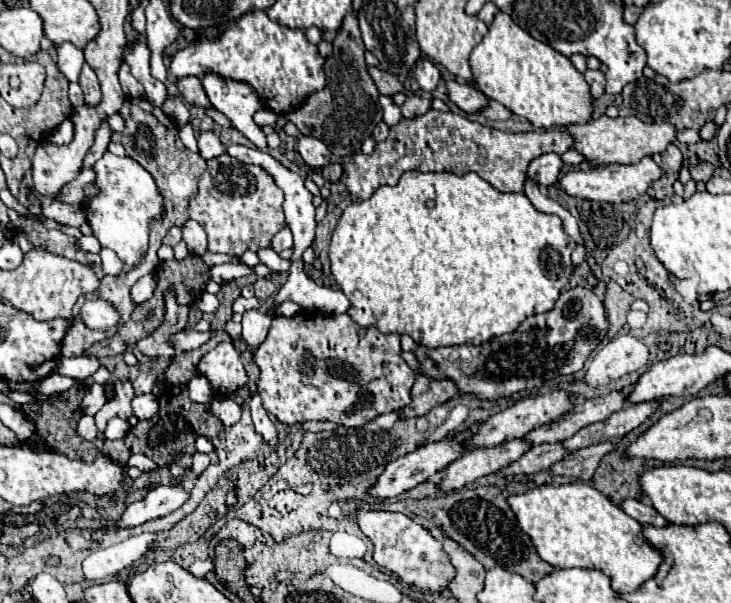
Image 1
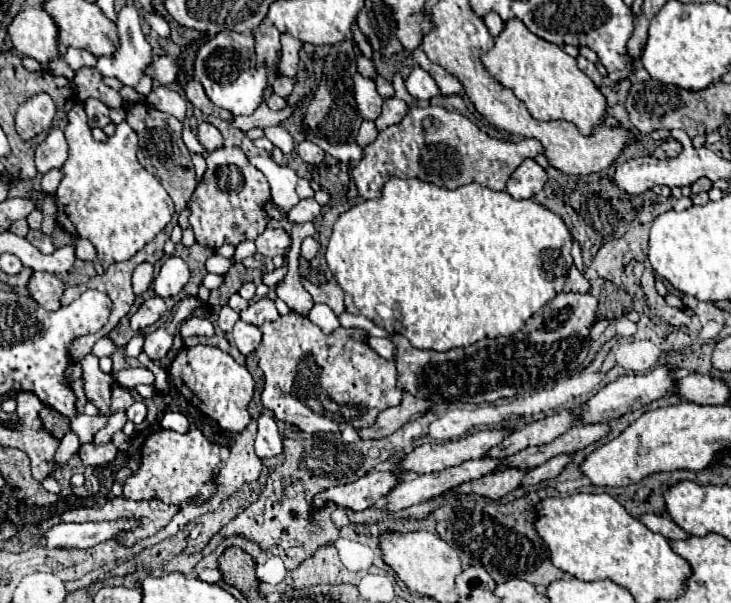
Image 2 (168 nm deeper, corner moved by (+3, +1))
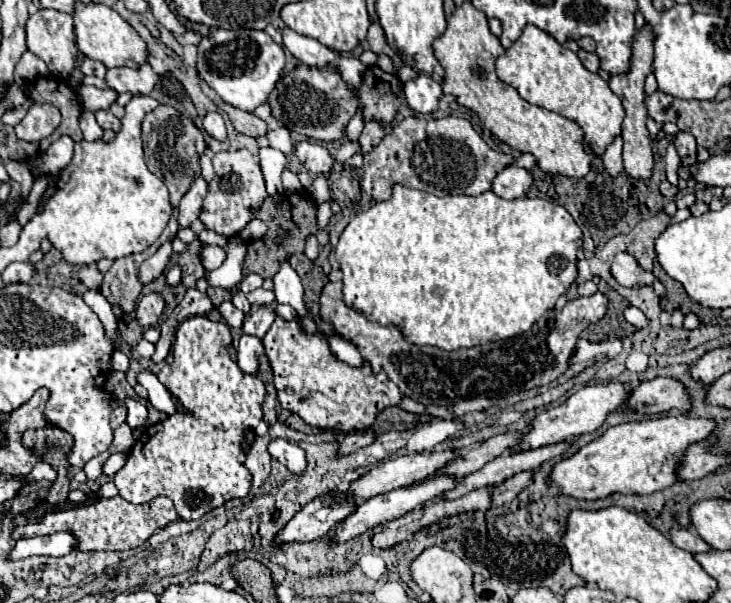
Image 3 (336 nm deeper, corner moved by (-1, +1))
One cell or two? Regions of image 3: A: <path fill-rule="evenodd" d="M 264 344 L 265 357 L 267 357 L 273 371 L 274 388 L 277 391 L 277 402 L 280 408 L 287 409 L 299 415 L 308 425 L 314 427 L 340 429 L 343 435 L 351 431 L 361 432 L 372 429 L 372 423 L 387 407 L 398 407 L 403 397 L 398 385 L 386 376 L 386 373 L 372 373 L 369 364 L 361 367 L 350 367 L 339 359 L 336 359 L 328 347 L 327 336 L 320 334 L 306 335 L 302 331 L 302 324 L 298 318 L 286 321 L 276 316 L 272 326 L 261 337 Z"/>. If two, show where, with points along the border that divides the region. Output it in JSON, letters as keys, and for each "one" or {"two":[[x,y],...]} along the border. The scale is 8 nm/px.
{"A":"one"}

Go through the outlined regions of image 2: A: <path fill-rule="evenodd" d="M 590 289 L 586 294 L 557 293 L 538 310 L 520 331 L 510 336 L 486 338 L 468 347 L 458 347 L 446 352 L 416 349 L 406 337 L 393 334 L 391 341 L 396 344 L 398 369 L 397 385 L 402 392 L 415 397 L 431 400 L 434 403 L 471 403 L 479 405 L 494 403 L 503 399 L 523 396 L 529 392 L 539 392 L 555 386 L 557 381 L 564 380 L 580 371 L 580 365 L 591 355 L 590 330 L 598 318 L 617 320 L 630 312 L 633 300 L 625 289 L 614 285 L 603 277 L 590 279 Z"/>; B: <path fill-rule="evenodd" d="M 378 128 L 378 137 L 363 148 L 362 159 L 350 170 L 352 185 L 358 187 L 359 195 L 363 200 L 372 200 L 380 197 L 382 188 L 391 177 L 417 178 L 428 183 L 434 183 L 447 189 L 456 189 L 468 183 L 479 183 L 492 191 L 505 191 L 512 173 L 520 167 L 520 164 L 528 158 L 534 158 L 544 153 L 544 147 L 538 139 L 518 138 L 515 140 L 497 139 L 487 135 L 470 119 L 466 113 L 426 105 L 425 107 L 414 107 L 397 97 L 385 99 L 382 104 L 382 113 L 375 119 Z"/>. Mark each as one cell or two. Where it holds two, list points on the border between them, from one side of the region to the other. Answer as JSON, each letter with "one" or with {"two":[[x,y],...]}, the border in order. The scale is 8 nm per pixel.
{"A":{"two":[[588,292],[597,301],[597,318]]},"B":{"two":[[410,107],[396,124],[390,124],[378,131]]}}

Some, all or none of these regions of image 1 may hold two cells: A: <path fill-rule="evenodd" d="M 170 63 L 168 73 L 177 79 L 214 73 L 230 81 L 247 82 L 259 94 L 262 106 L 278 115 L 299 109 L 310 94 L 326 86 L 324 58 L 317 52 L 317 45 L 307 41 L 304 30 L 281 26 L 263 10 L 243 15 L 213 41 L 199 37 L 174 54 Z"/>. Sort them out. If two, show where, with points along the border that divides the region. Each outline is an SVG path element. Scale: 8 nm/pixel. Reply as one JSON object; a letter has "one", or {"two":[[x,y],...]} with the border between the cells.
{"A":"one"}

